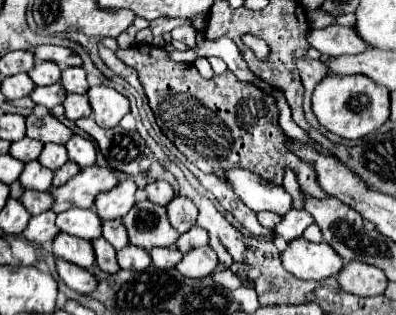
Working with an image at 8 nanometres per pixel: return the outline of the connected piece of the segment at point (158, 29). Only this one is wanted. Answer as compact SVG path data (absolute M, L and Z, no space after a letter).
M158 17L150 21L150 31L154 33L154 45L165 47L166 42L163 35L170 33L174 27L180 27L180 25L190 25L190 21L188 19L168 19L168 17Z

